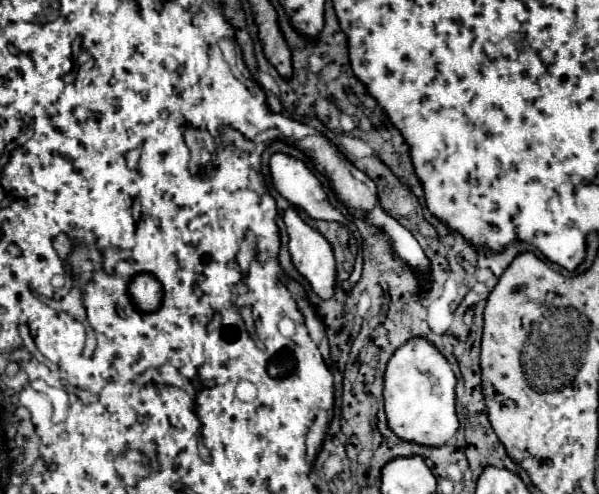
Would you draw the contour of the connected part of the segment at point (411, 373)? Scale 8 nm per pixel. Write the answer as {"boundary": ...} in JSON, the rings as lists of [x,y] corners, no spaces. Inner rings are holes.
{"boundary":[[[421,337],[409,339],[387,363],[385,371],[385,413],[387,427],[403,441],[441,447],[459,429],[455,413],[455,375],[447,359],[437,351],[437,347]]]}

